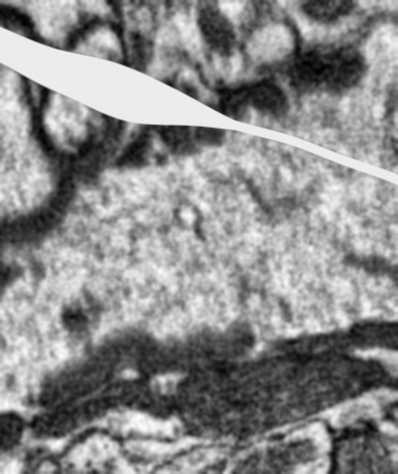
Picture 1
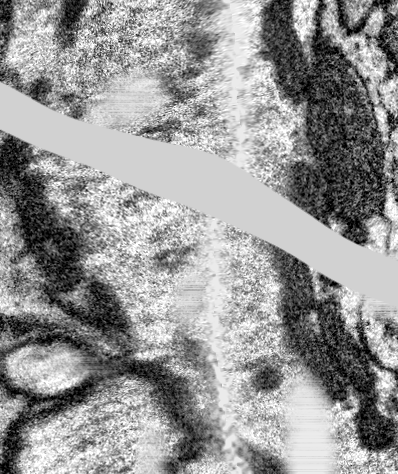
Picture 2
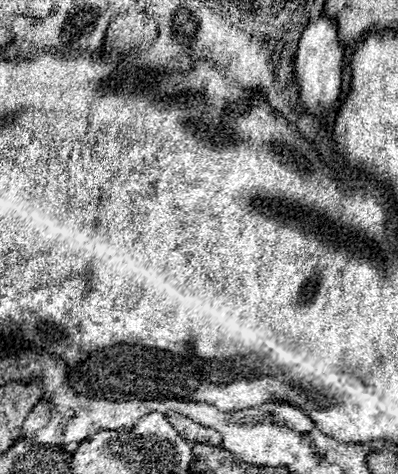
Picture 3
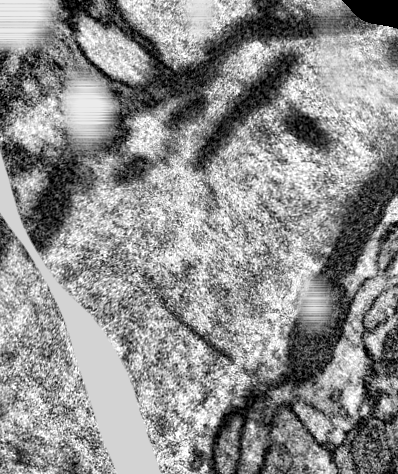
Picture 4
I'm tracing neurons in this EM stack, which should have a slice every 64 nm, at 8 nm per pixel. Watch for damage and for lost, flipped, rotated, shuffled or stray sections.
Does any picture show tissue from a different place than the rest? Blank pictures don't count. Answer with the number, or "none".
none

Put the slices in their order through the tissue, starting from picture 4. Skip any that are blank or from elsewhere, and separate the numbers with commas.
4, 3, 2, 1

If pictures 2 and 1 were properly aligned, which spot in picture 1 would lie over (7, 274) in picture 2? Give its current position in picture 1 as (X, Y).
(185, 47)

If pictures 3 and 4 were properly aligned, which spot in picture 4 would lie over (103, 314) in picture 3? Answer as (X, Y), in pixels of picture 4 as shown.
(253, 347)

